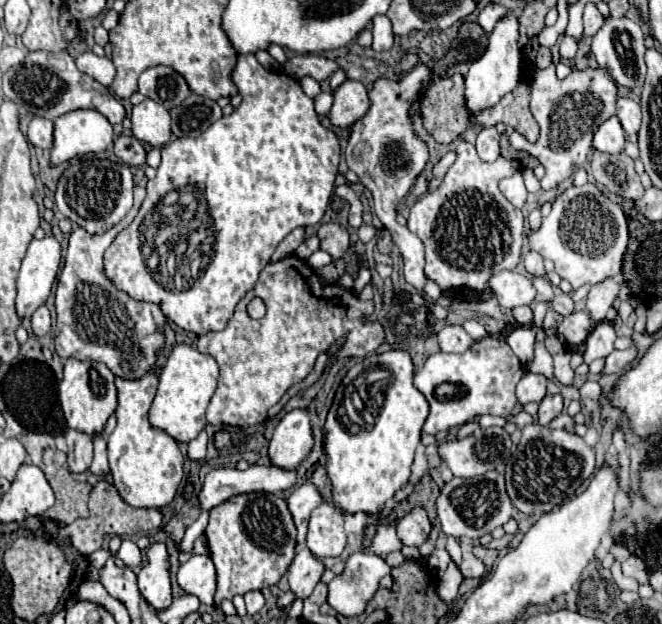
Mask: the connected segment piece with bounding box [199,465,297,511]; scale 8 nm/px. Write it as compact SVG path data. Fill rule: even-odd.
M251 465L247 471L213 469L205 475L205 483L199 493L199 503L205 511L209 511L211 507L241 493L271 491L281 495L283 491L291 489L295 481L295 469L281 469L275 465Z

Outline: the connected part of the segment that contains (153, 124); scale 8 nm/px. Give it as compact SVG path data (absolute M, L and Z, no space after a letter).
M151 99L133 105L131 123L133 123L131 125L133 135L143 143L149 143L153 147L163 147L171 139L169 111Z

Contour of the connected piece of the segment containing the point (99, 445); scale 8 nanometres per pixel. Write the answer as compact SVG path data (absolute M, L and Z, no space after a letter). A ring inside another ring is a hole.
M97 433L93 437L93 445L95 445L95 457L91 463L91 471L99 477L109 473L109 463L107 463L107 449L105 449L105 435Z

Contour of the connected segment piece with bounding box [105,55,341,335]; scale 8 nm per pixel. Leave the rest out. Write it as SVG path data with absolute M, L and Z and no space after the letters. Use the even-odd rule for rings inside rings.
M239 55L237 59L237 67L233 71L233 81L239 89L239 93L243 95L243 101L241 105L231 113L231 115L223 115L219 121L215 121L203 135L199 137L181 137L181 139L173 139L169 141L163 151L161 151L161 165L157 167L157 175L153 179L149 179L147 183L147 197L135 217L135 221L123 229L115 241L109 245L109 249L105 251L105 273L107 277L115 283L115 287L119 287L121 291L127 291L133 299L137 301L151 301L151 303L157 303L163 311L163 315L167 319L171 319L175 325L179 325L181 329L189 331L189 333L195 333L195 335L205 335L207 331L221 331L225 325L227 325L227 319L231 319L233 315L233 309L235 305L243 299L243 295L255 285L255 279L259 277L259 271L269 263L275 247L297 227L307 227L307 225L315 225L321 221L327 205L329 205L329 199L331 199L331 193L333 193L333 185L335 185L335 177L337 177L337 165L339 165L339 155L341 155L341 149L339 149L339 139L337 135L331 131L331 129L325 129L321 123L319 123L319 117L313 109L313 99L307 97L299 85L299 81L283 71L269 71L269 69L263 69L255 55ZM143 221L175 221L175 235L173 239L169 241L161 241L161 247L163 249L173 249L177 251L173 245L177 241L193 241L189 245L195 245L195 247L189 247L185 251L185 255L181 255L177 251L177 255L181 257L181 261L177 261L177 267L175 267L175 275L167 275L167 265L161 261L161 269L151 269L149 267L149 257L145 257L143 253L143 247L145 247L145 241L143 241L143 233L141 233L141 225Z

